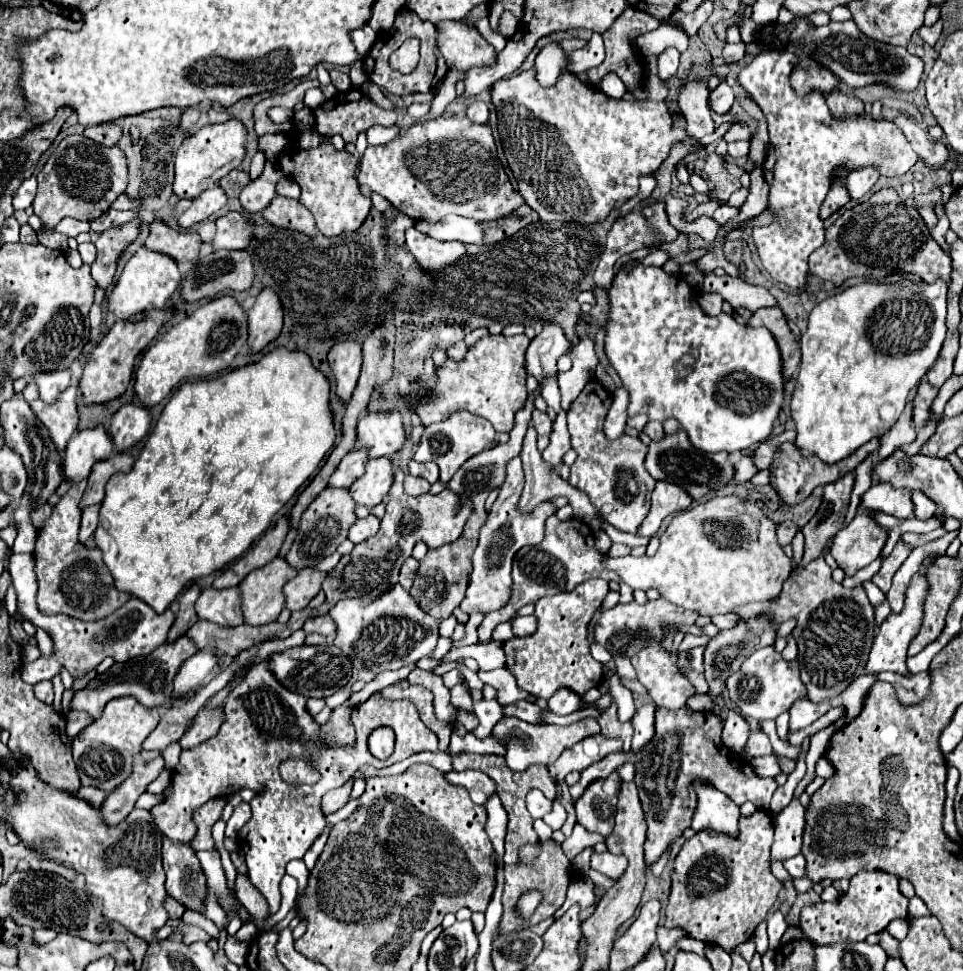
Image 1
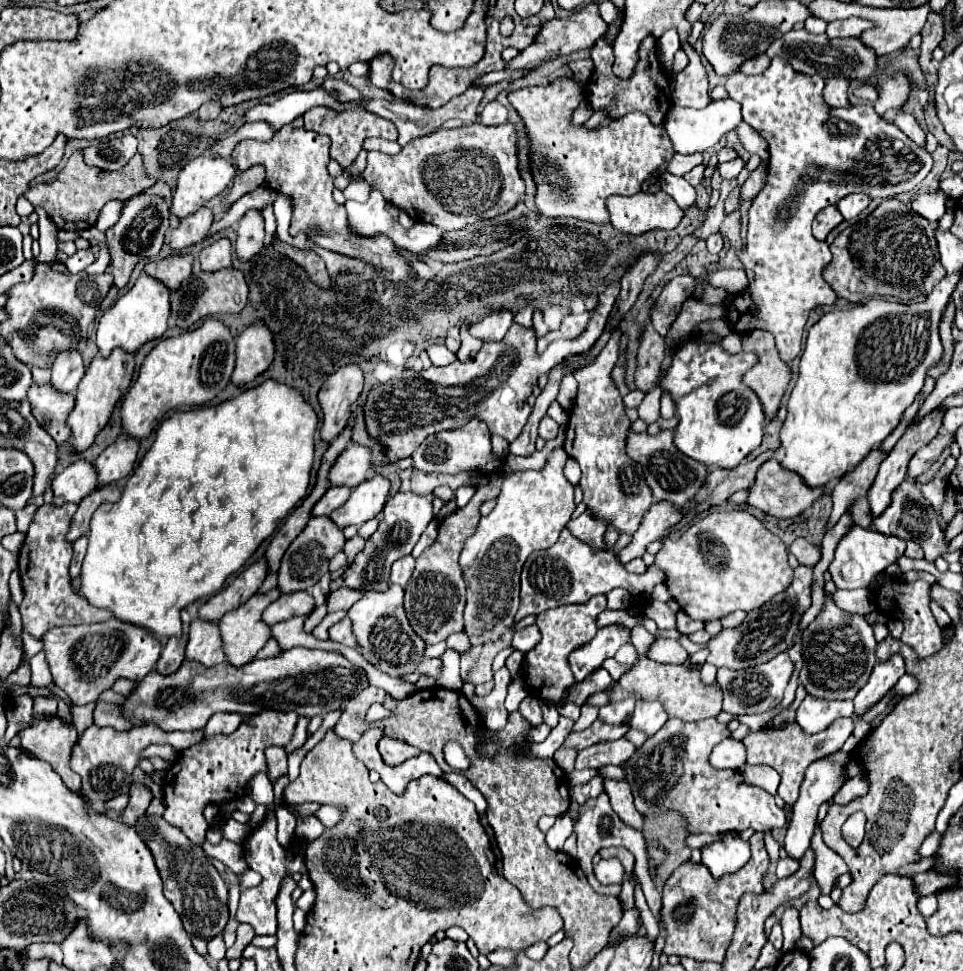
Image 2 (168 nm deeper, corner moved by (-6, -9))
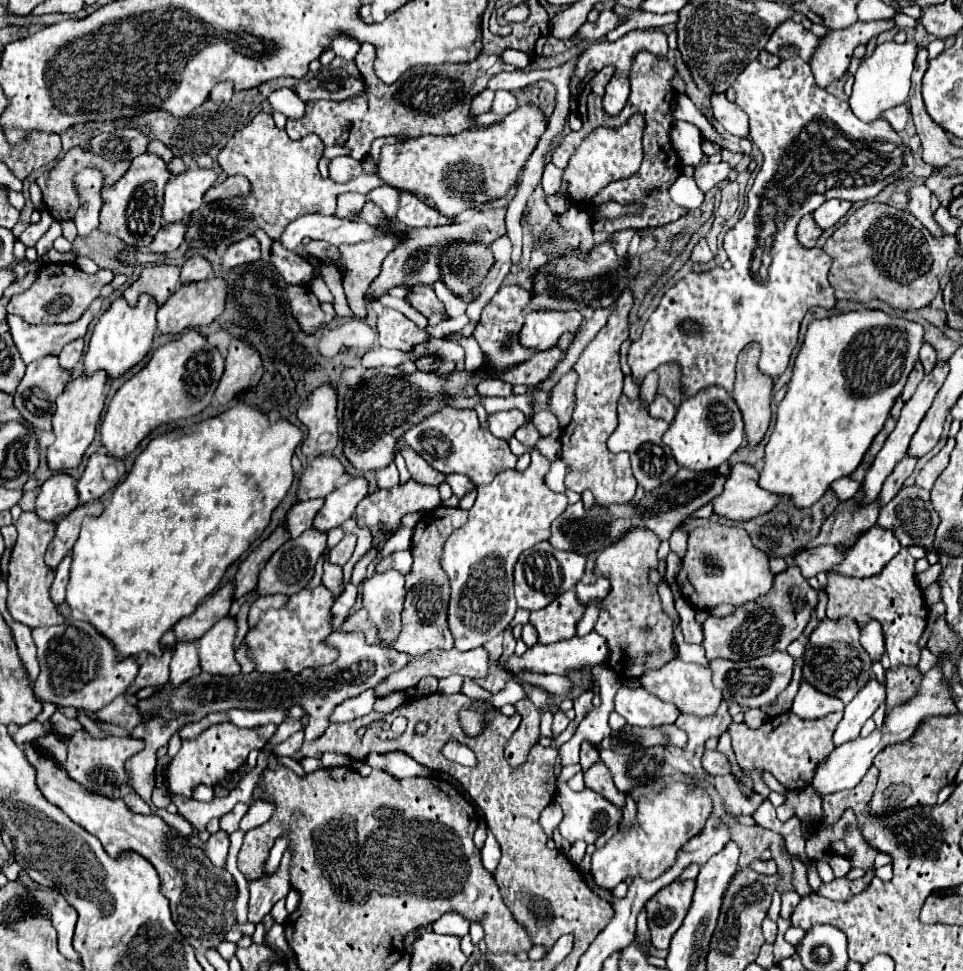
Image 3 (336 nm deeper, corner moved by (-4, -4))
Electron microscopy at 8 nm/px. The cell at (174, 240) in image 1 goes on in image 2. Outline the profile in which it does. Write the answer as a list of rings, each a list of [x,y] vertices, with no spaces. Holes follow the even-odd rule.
[[[171,256],[147,264],[143,272],[149,274],[151,278],[159,278],[159,282],[163,282],[173,292],[181,286],[183,280],[191,276],[191,264],[193,264],[193,256]]]

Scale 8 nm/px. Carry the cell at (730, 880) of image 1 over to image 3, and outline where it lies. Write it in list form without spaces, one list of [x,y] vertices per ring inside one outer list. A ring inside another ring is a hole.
[[[675,879],[647,901],[647,921],[655,949],[669,949],[673,933],[683,925],[691,907],[693,891],[695,879]]]

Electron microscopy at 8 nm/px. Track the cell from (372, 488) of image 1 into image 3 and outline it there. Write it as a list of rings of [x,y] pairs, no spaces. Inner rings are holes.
[[[355,477],[345,485],[337,487],[331,495],[325,497],[325,505],[317,513],[313,527],[317,527],[319,531],[329,531],[333,527],[343,525],[347,519],[355,515],[357,505],[365,499],[367,493],[369,493],[369,483],[365,477]]]

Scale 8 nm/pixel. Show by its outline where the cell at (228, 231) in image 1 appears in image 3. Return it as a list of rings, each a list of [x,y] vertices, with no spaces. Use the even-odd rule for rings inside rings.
[[[201,255],[189,257],[181,267],[181,283],[183,281],[201,281],[201,279],[209,279],[209,277],[213,277],[211,261]]]

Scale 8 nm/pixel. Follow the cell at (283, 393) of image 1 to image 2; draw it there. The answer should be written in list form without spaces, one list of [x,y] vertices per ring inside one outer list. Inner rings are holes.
[[[267,380],[257,388],[241,392],[237,398],[227,400],[219,406],[177,412],[171,418],[163,420],[163,424],[157,428],[153,446],[149,448],[149,452],[143,456],[139,466],[127,480],[119,502],[99,506],[99,510],[95,510],[95,514],[91,516],[91,528],[87,534],[89,546],[83,558],[83,566],[81,566],[81,596],[87,598],[91,606],[109,610],[117,620],[149,630],[159,640],[179,636],[181,634],[179,612],[191,602],[217,594],[223,582],[227,580],[227,576],[237,572],[249,560],[249,556],[259,548],[259,544],[275,532],[279,522],[285,520],[285,516],[293,510],[293,506],[305,496],[307,486],[309,486],[309,470],[313,464],[315,428],[317,428],[317,414],[303,400],[303,396],[285,384],[277,384],[275,380]]]

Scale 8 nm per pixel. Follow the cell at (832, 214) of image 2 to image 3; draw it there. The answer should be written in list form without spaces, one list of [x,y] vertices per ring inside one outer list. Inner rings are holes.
[[[805,215],[801,221],[799,221],[799,227],[797,227],[797,237],[799,241],[805,245],[805,247],[815,247],[817,239],[821,237],[821,227],[815,223],[813,215]]]

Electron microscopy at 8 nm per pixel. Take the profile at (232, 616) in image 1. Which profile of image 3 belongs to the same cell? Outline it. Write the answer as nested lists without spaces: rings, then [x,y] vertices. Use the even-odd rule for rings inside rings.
[[[179,641],[171,659],[171,685],[181,685],[189,677],[201,673],[201,663],[197,655],[197,641]]]

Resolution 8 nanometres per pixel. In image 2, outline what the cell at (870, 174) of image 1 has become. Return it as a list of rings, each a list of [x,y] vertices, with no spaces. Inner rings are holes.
[[[849,194],[847,198],[843,198],[843,200],[837,202],[837,210],[841,212],[843,220],[851,220],[857,214],[861,214],[869,206],[869,202],[871,200],[865,194]]]

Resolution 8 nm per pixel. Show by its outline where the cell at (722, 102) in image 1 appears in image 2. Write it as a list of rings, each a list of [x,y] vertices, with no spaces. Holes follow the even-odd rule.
[[[725,98],[725,100],[711,100],[707,108],[695,110],[695,108],[679,108],[673,106],[665,118],[665,132],[671,138],[673,150],[677,154],[695,154],[695,152],[705,152],[707,148],[715,146],[719,138],[727,132],[731,132],[739,122],[741,122],[741,110],[739,102]]]

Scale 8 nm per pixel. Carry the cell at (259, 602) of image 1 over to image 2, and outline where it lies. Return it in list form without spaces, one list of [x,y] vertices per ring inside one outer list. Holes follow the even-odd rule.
[[[273,588],[267,594],[255,594],[255,596],[249,598],[247,604],[243,604],[243,606],[227,612],[219,620],[217,626],[219,626],[219,634],[221,634],[221,646],[223,646],[223,652],[225,652],[225,660],[231,666],[239,668],[239,666],[245,666],[245,664],[253,662],[255,654],[265,646],[265,642],[269,640],[269,626],[261,620],[261,614],[269,606],[269,602],[275,600],[275,598],[279,598],[279,596],[281,596],[281,592],[277,588]]]

